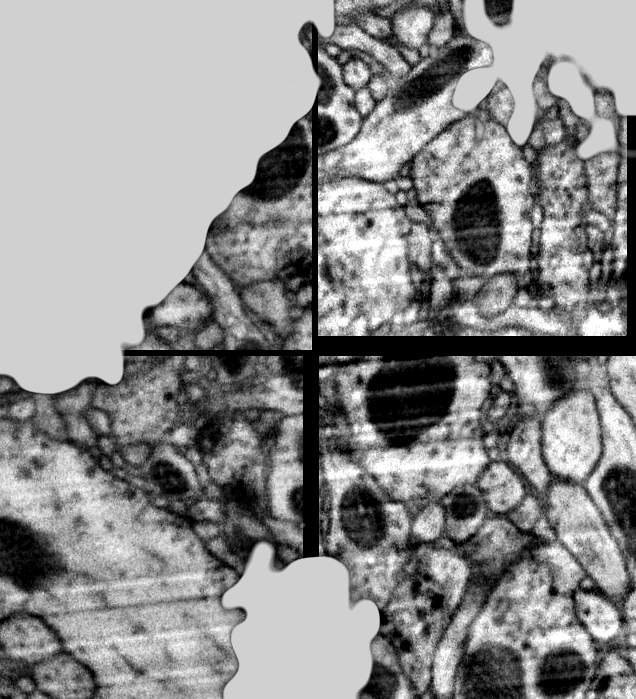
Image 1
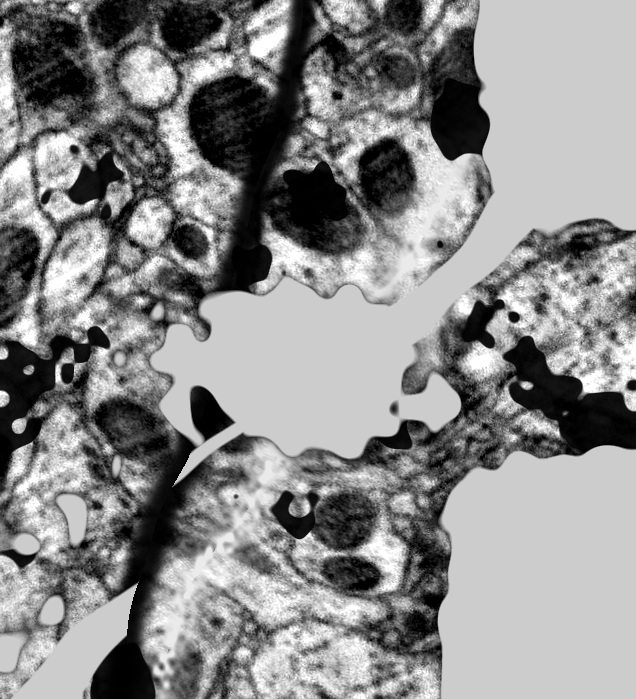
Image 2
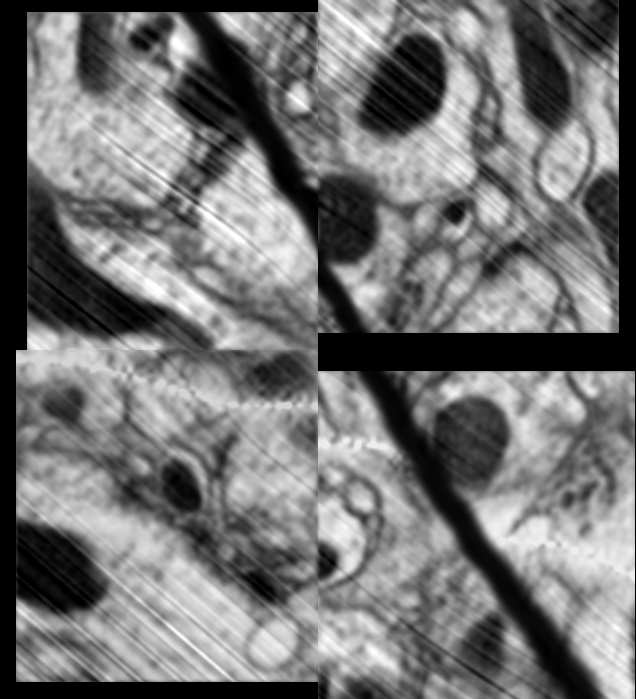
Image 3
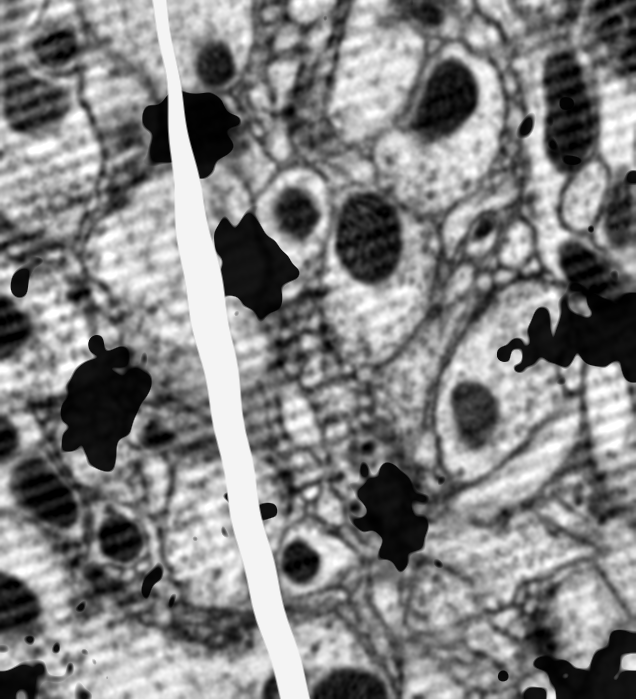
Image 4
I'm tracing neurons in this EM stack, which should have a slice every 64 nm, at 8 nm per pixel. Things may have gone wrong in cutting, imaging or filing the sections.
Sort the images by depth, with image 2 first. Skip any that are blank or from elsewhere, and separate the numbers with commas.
2, 1, 3, 4

